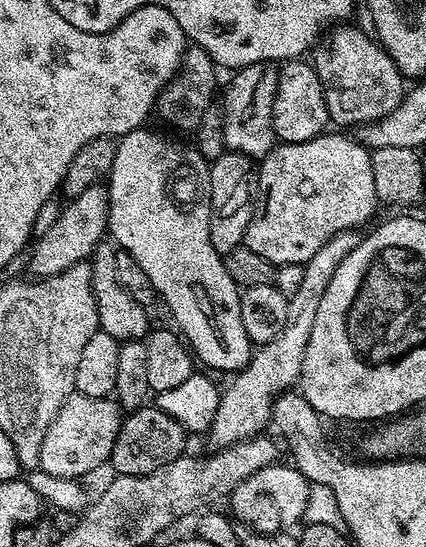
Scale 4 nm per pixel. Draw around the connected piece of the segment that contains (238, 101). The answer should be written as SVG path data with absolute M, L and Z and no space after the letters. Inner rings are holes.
M255 63L239 68L236 75L228 83L228 88L223 88L222 110L224 112L224 145L227 150L237 151L243 155L248 155L257 161L269 155L278 140L274 133L274 97L278 93L278 77L280 72L277 64L274 63Z

